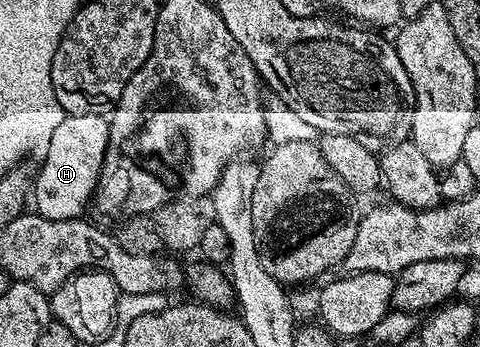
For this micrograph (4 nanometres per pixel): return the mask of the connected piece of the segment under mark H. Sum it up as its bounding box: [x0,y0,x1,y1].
[32,113,110,221]

